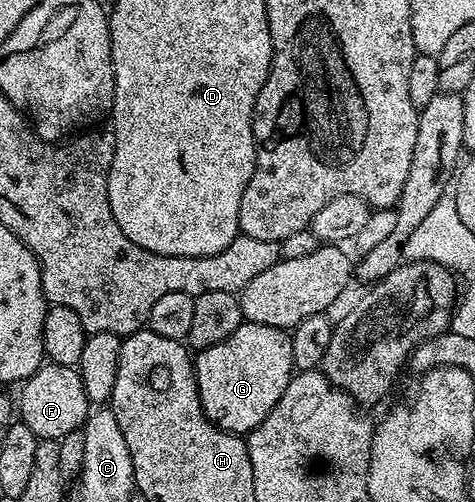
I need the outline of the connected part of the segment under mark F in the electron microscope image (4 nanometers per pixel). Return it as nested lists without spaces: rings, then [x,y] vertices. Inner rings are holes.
[[[46,363],[25,380],[20,389],[20,424],[31,427],[33,434],[42,441],[60,441],[67,434],[78,432],[91,412],[91,402],[87,399],[87,391],[83,391],[81,374],[71,365]]]

